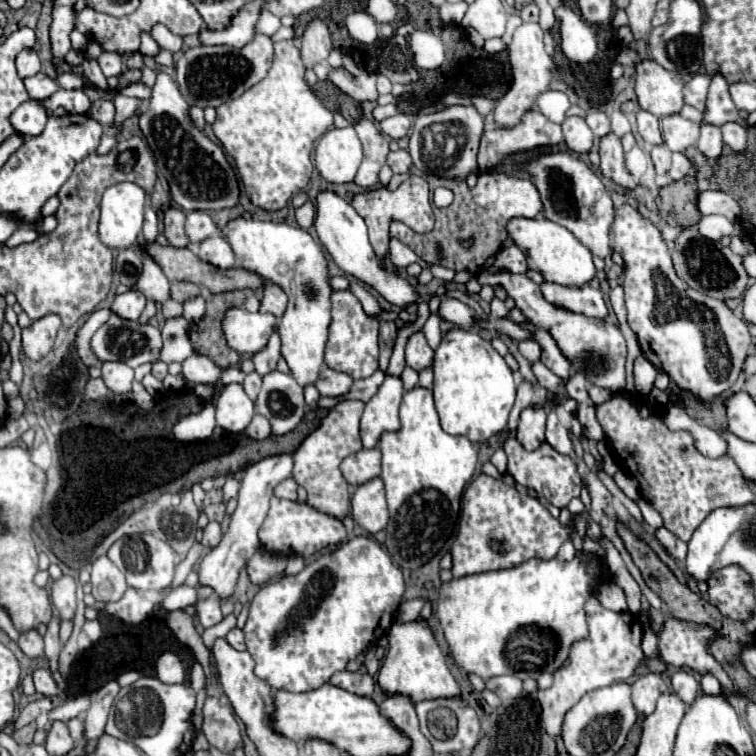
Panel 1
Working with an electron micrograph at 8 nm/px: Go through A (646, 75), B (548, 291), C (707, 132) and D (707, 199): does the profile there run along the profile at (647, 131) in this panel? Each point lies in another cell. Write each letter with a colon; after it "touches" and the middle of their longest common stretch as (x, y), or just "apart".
A: touches (649, 112)
B: apart
C: apart
D: apart

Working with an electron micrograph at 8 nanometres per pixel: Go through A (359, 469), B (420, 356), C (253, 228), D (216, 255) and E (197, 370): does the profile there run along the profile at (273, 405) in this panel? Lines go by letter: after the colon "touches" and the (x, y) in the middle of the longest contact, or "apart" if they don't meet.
A: apart
B: apart
C: touches (295, 380)
D: apart
E: apart

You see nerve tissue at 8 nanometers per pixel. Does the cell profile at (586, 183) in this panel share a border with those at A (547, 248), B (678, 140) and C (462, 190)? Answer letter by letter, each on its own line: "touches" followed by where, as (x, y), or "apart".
A: touches (570, 232)
B: apart
C: touches (538, 194)

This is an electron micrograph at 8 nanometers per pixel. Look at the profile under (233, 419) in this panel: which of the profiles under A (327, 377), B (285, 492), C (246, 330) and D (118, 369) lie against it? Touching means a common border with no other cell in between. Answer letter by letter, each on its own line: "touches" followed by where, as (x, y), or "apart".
A: apart
B: apart
C: apart
D: apart

